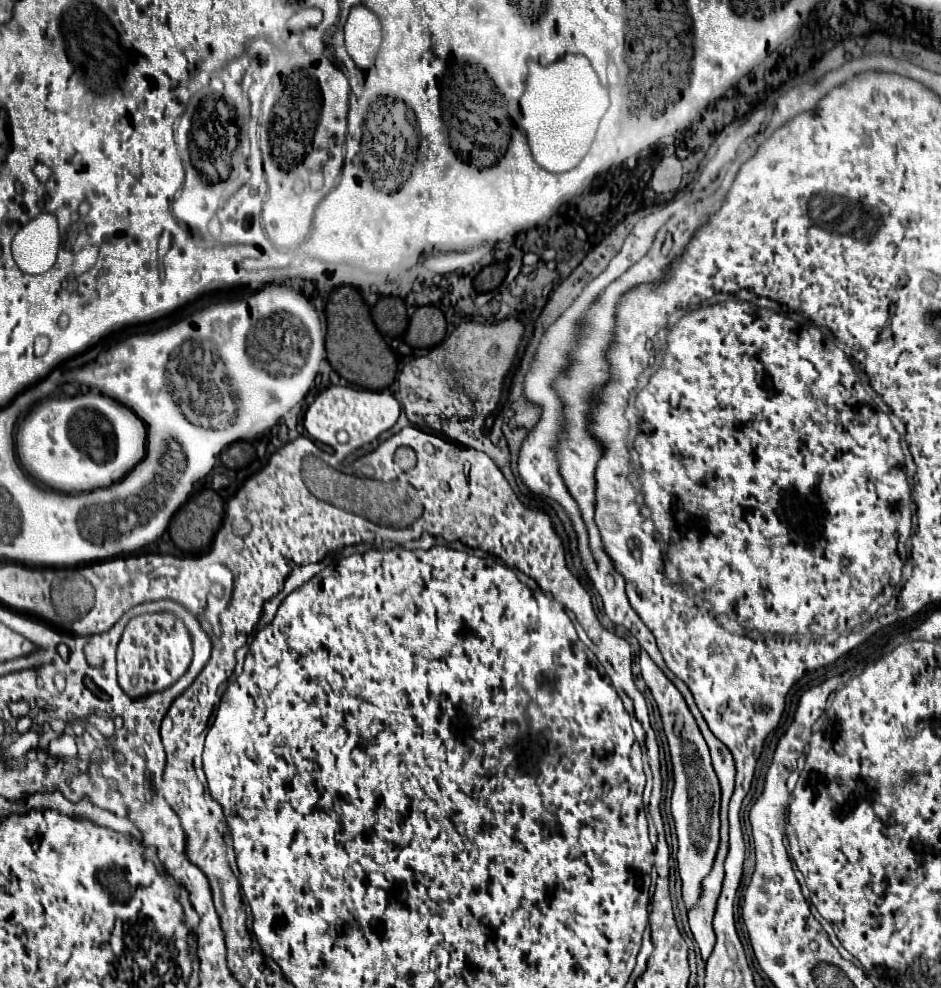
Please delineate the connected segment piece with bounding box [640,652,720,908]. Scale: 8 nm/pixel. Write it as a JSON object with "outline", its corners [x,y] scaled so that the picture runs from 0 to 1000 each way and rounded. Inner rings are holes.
{"outline":[[[687,660],[680,662],[680,676],[687,694],[691,696],[704,727],[704,737],[710,747],[712,767],[714,767],[714,785],[716,785],[716,800],[712,810],[712,824],[718,834],[721,846],[721,883],[725,889],[725,907],[729,919],[735,919],[744,907],[744,893],[755,883],[761,860],[763,860],[763,818],[765,818],[765,794],[757,777],[752,755],[718,694],[706,684],[706,680],[689,666]]]}

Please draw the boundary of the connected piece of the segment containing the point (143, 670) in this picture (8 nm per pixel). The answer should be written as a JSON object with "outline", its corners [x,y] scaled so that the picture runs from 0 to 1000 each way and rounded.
{"outline":[[[162,619],[140,626],[123,660],[125,692],[138,706],[183,694],[204,670],[204,646],[198,632],[183,619]]]}

